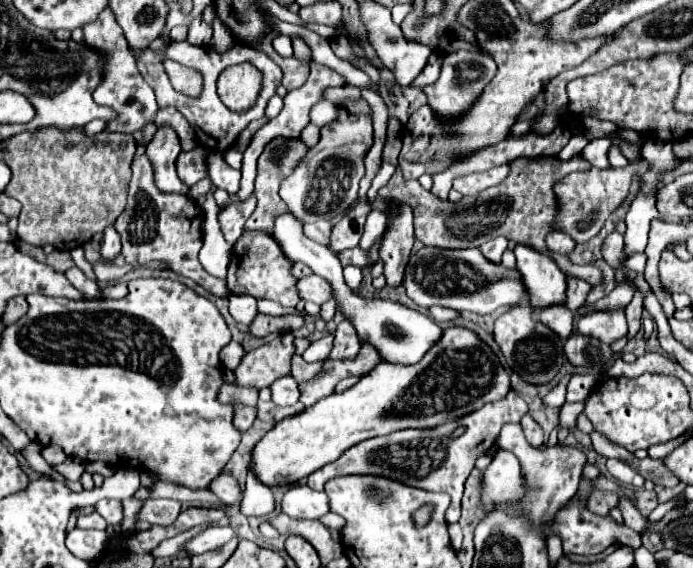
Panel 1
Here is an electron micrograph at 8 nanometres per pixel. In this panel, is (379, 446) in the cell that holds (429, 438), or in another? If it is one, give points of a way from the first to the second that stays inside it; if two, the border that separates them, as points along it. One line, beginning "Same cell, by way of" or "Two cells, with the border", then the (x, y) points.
Same cell, by way of (403, 437)

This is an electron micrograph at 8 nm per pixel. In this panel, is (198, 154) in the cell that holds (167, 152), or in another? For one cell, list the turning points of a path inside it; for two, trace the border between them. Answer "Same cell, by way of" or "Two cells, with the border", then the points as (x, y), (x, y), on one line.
Two cells, with the border (181, 151), (176, 161), (176, 170), (178, 177), (180, 178), (180, 181), (182, 181), (183, 184), (186, 184), (189, 188)

